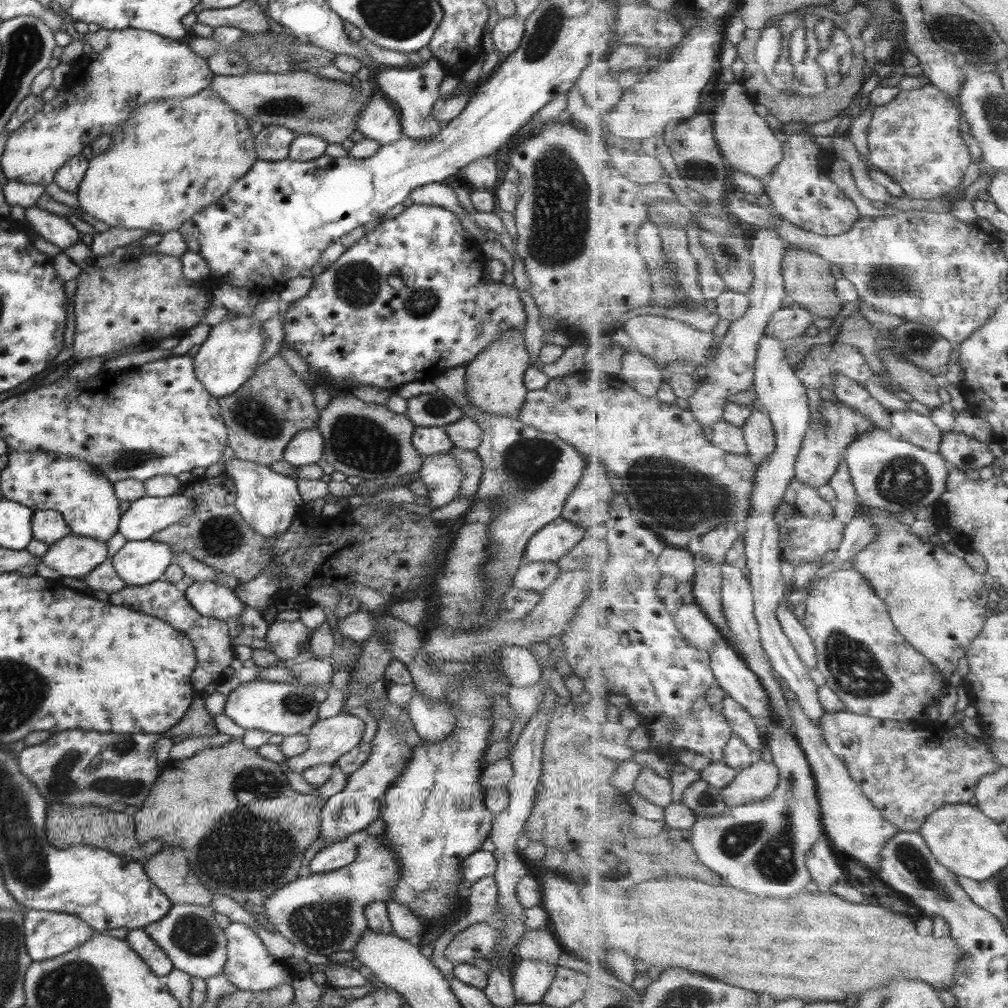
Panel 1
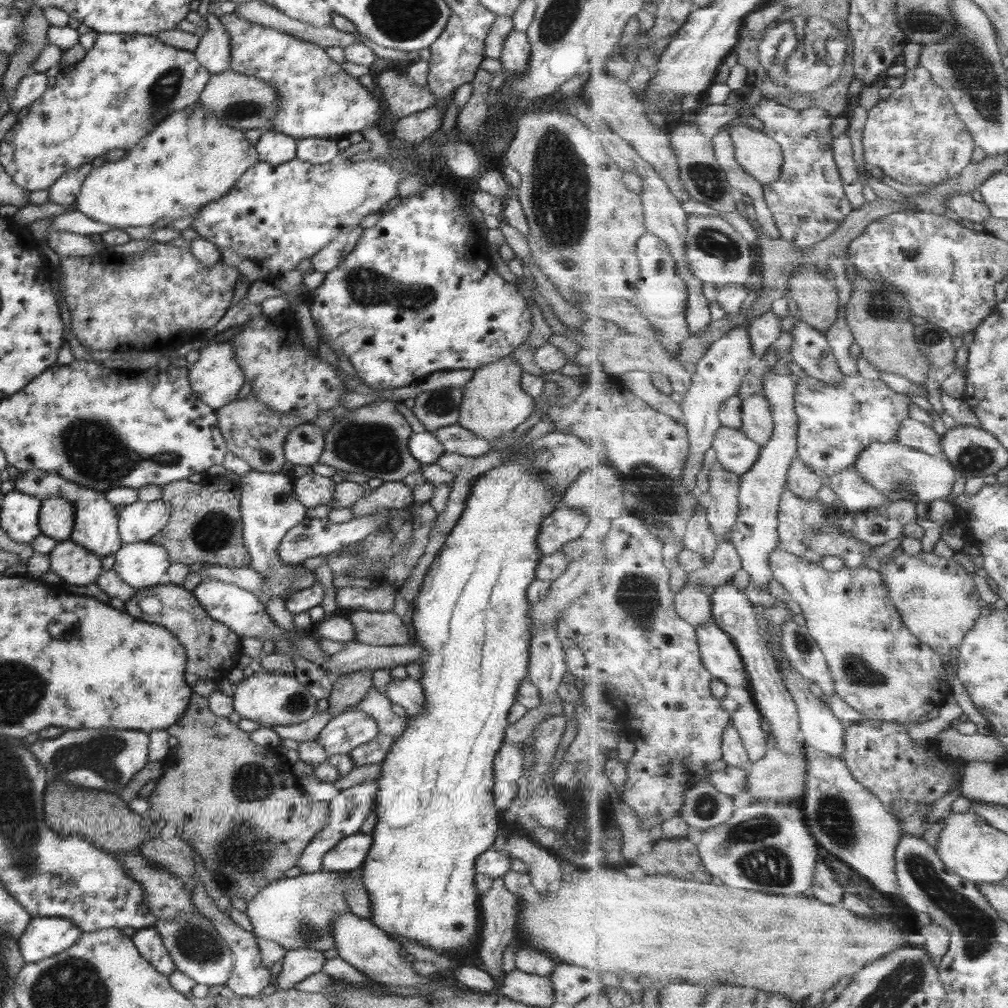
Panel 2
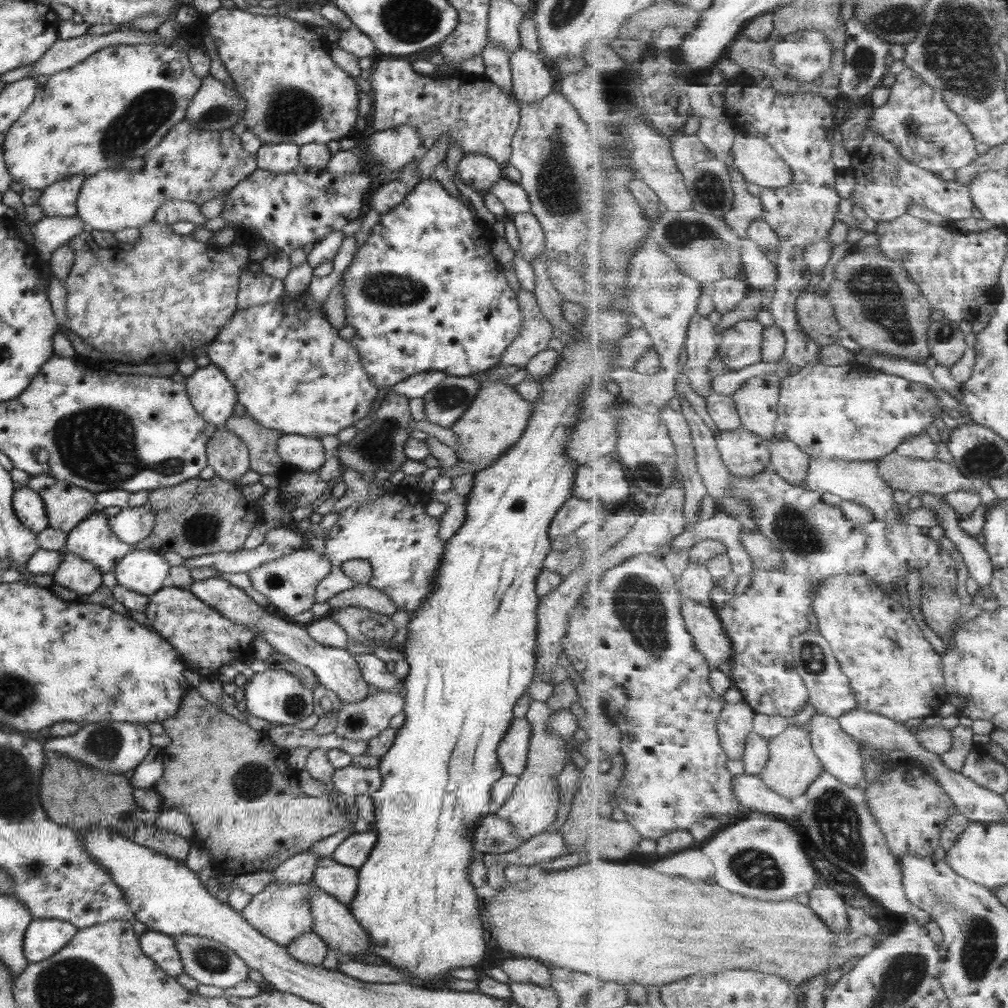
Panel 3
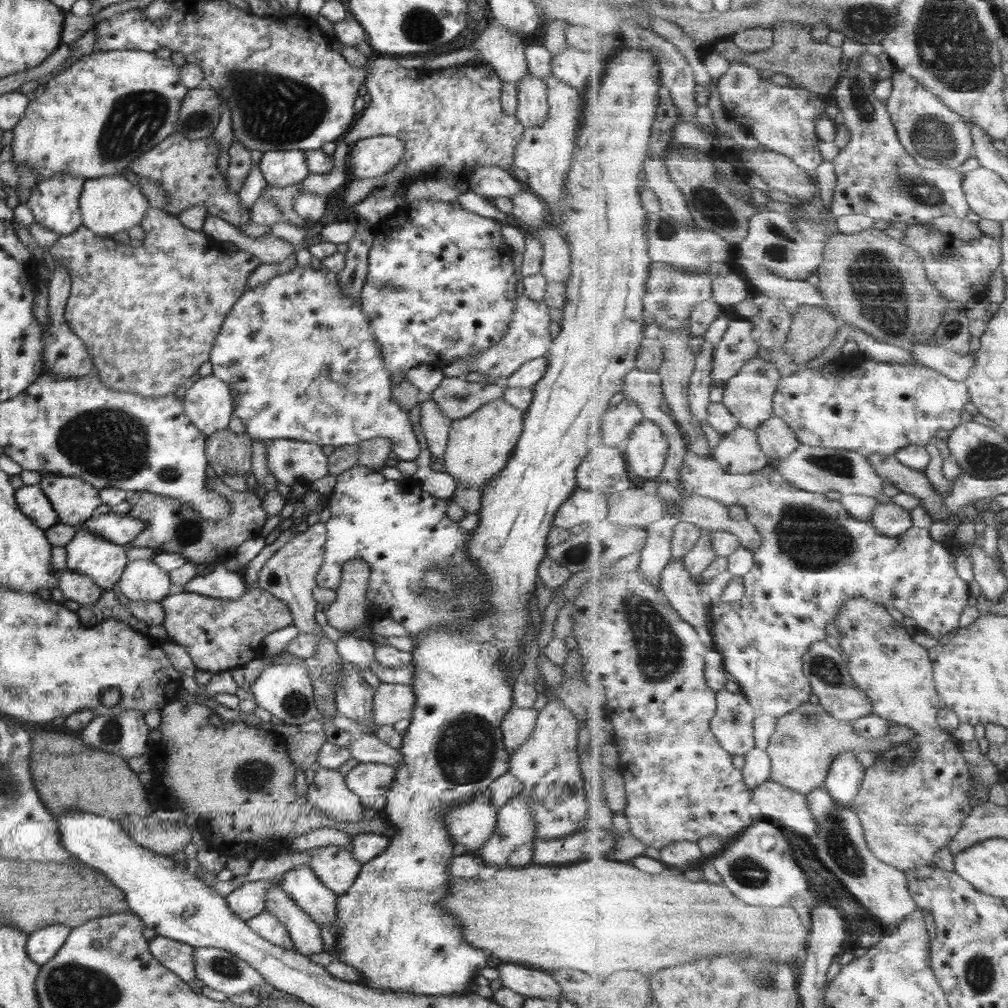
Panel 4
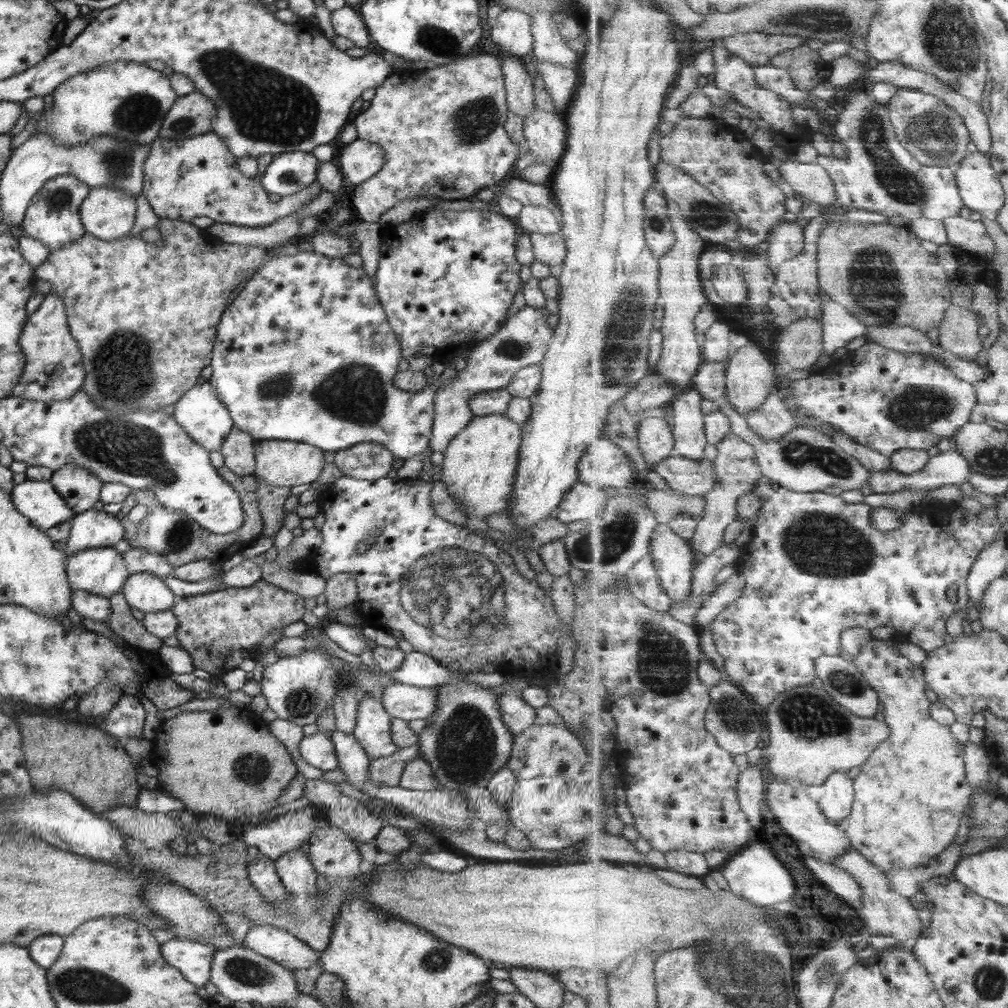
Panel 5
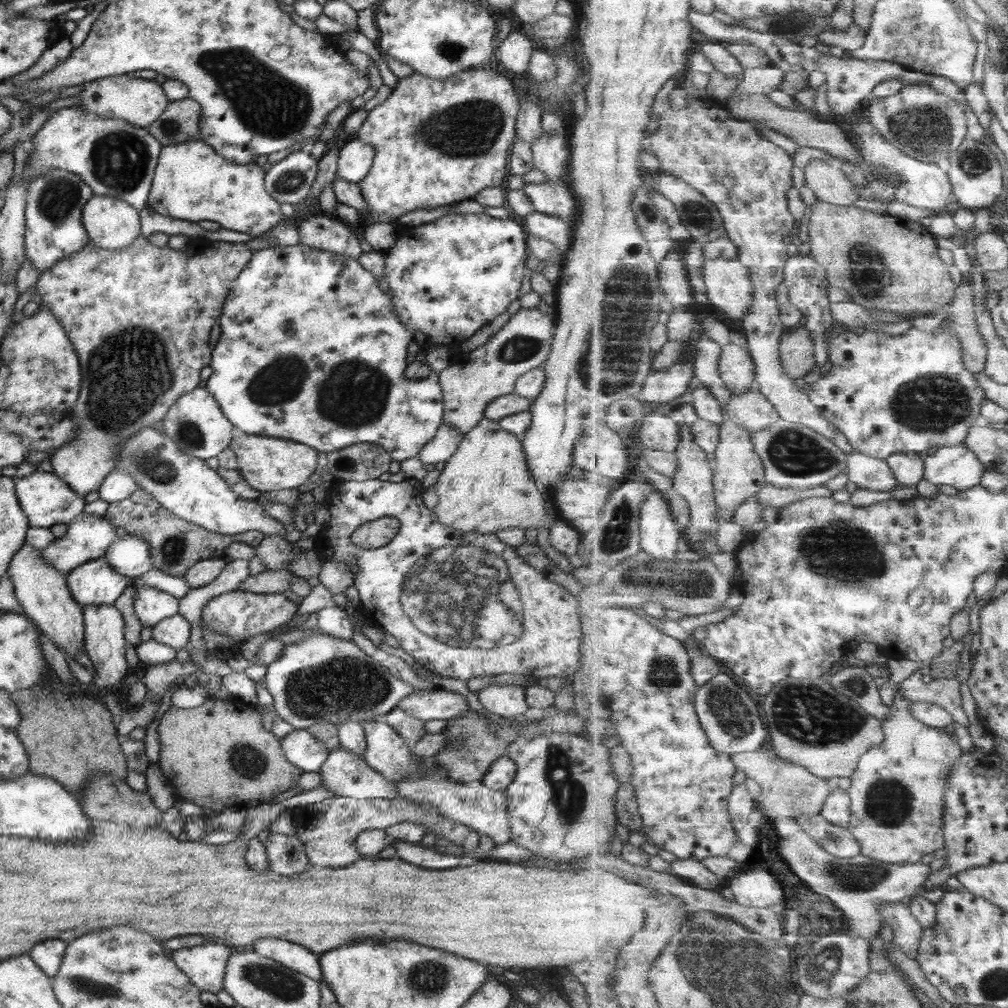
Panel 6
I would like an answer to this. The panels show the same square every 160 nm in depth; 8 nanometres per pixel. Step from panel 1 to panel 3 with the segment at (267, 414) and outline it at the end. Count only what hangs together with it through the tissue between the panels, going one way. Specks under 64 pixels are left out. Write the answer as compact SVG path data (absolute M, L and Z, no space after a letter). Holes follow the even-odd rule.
M245 413L229 415L221 427L245 444L250 470L259 475L277 475L283 464L277 456L277 439L282 435L278 430L262 427Z

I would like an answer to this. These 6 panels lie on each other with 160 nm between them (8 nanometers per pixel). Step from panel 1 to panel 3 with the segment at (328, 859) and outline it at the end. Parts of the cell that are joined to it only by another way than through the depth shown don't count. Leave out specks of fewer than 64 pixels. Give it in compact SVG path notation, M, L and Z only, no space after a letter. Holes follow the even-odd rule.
M371 831L353 832L341 840L330 857L341 866L358 869L365 862L376 840L376 834Z

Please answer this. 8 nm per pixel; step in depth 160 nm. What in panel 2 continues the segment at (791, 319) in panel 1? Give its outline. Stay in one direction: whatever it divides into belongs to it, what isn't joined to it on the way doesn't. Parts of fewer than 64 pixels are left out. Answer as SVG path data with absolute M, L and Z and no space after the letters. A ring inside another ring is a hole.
M767 312L750 323L749 334L753 352L757 359L761 358L783 334L781 318L775 312Z

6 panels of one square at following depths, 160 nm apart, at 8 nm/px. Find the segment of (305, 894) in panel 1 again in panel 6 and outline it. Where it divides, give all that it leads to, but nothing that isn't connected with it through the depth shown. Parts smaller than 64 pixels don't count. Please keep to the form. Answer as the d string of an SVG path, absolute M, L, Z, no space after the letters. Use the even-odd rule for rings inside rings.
M259 938L252 942L252 948L255 954L270 958L307 978L321 979L319 956L300 944L279 938Z

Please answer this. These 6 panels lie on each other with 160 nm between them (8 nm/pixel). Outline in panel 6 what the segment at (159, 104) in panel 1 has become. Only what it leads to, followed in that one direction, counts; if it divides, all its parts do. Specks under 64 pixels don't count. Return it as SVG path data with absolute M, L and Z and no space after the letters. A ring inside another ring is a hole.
M92 195L81 210L87 242L103 250L121 250L140 236L139 214L127 202Z

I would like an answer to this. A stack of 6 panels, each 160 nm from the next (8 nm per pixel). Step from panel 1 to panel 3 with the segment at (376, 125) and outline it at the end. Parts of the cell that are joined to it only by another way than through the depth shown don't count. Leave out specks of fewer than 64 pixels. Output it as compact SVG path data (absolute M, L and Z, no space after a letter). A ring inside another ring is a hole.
M221 5L215 12L206 16L206 29L211 35L212 43L215 44L217 54L221 62L223 62L224 68L229 73L235 88L238 90L239 97L244 101L241 129L250 130L261 143L293 143L298 147L309 143L326 144L329 140L338 141L340 138L347 137L347 132L349 132L350 128L353 128L355 120L357 120L357 101L359 96L357 95L357 88L355 88L356 84L347 73L331 61L329 53L323 48L323 45L325 45L323 40L318 38L311 26L298 23L282 15L255 15L255 13L251 14L246 11L243 12L243 10L227 10L227 8Z

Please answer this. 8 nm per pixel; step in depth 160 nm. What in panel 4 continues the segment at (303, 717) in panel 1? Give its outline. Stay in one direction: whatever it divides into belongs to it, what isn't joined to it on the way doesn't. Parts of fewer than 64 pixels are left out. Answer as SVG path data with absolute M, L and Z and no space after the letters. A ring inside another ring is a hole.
M271 664L266 666L249 689L253 699L255 699L256 706L283 721L283 724L299 727L303 723L318 718L317 707L313 699L313 687L309 683L309 674L307 674L305 666L301 664Z

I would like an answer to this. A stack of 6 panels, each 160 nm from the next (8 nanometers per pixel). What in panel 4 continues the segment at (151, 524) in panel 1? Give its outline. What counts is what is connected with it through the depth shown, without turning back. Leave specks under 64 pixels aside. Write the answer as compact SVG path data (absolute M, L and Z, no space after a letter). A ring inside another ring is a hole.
M108 512L95 513L78 528L89 529L114 545L127 546L141 532L142 527L138 518Z

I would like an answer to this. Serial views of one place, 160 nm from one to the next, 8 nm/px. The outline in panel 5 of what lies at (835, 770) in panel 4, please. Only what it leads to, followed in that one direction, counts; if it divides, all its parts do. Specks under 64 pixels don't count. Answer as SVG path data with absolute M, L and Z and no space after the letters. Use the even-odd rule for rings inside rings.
M839 771L824 782L824 794L819 804L831 821L837 824L851 814L855 799L853 781L847 772Z

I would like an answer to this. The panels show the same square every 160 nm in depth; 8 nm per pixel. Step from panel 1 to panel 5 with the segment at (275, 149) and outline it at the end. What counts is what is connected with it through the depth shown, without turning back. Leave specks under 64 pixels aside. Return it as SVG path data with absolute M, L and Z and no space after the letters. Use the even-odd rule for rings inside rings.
M295 151L291 153L281 153L272 155L271 162L265 168L265 172L260 176L260 184L263 191L268 194L276 194L283 198L297 194L316 181L318 160L311 153Z

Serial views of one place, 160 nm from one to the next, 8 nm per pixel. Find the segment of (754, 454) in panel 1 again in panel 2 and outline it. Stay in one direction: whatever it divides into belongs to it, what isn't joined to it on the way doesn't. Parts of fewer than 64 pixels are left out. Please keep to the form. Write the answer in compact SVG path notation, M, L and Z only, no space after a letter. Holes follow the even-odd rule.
M762 392L750 396L743 402L744 425L741 429L749 438L765 446L774 433L774 418L770 402Z

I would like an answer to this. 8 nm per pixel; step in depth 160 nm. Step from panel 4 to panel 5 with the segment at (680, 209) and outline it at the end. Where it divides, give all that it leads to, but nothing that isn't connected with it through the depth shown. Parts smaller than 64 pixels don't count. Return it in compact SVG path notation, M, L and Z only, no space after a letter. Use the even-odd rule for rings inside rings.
M669 202L667 216L672 222L672 229L677 243L667 255L659 259L660 263L660 303L664 307L661 333L664 336L662 357L654 368L655 374L670 378L678 388L690 388L693 378L705 362L702 346L697 342L695 319L703 306L708 303L703 288L703 278L700 272L700 262L706 250L707 241L687 224L683 214Z

